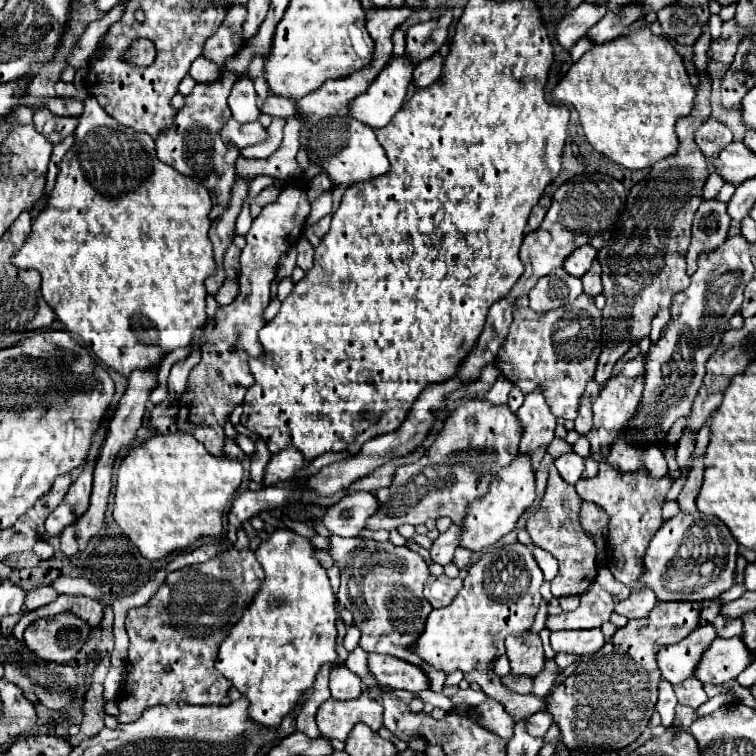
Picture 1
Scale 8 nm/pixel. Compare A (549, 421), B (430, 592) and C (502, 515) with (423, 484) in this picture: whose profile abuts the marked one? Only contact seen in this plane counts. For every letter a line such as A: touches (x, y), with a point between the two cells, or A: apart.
A: touches (521, 432)
B: apart
C: touches (488, 487)

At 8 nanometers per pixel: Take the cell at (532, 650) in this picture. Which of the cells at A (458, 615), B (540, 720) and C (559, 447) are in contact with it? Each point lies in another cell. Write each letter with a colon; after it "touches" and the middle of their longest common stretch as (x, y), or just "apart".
A: touches (514, 634)
B: apart
C: apart

